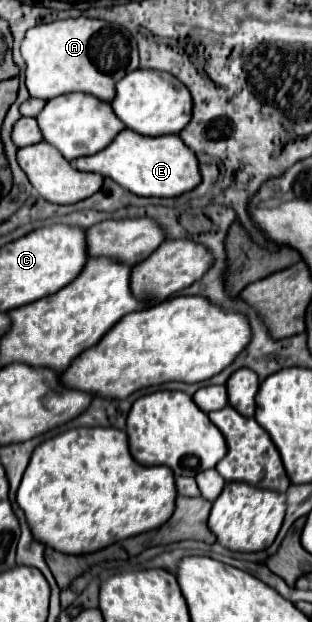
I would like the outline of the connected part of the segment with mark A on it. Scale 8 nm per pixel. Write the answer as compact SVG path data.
M84 16L34 26L32 30L28 30L20 50L26 60L28 92L32 98L42 98L42 100L50 100L68 92L86 92L104 102L112 102L112 98L116 96L116 82L122 80L128 72L138 70L138 46L132 34L118 24L112 24L106 20L84 18Z

